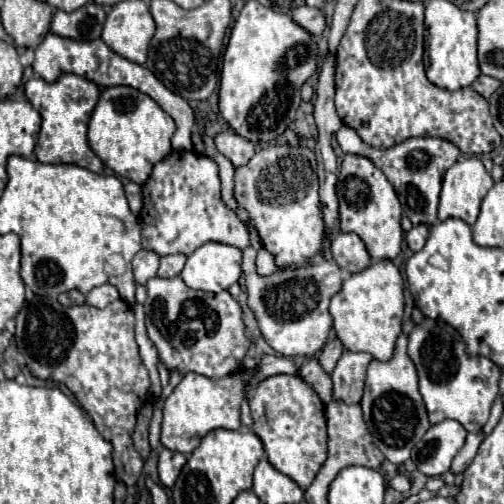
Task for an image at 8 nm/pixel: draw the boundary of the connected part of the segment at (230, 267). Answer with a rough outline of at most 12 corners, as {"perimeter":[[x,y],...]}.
{"perimeter":[[207,242],[181,272],[193,290],[221,292],[241,276],[241,250]]}

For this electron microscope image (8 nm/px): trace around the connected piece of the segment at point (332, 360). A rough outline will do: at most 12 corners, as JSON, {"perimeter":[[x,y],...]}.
{"perimeter":[[331,338],[321,350],[319,362],[329,374],[333,372],[343,344]]}

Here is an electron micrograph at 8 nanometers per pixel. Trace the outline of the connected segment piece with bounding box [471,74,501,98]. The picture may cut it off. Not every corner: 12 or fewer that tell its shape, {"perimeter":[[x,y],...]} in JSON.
{"perimeter":[[491,76],[477,78],[471,84],[483,98],[489,96],[499,88],[499,80]]}

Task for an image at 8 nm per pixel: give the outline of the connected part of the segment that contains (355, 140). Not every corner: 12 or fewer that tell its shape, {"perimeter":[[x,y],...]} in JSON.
{"perimeter":[[343,126],[345,154],[369,158],[393,184],[403,214],[437,222],[443,176],[461,154],[443,138],[365,144]]}

